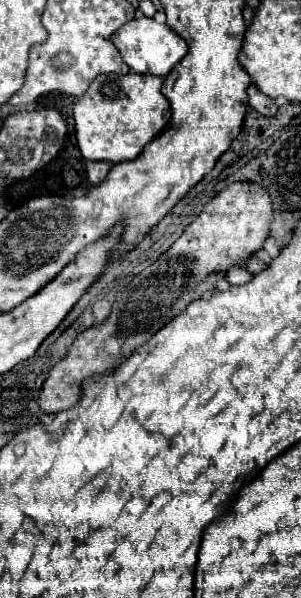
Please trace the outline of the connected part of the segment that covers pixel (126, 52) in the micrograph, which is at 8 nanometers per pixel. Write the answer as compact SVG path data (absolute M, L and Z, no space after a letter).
M147 16L127 22L117 34L111 36L111 40L117 46L117 50L121 52L121 58L129 64L129 68L133 72L151 74L151 76L159 76L159 78L165 78L189 50L185 40L179 34L175 34L175 30L171 30L167 24L159 24Z

